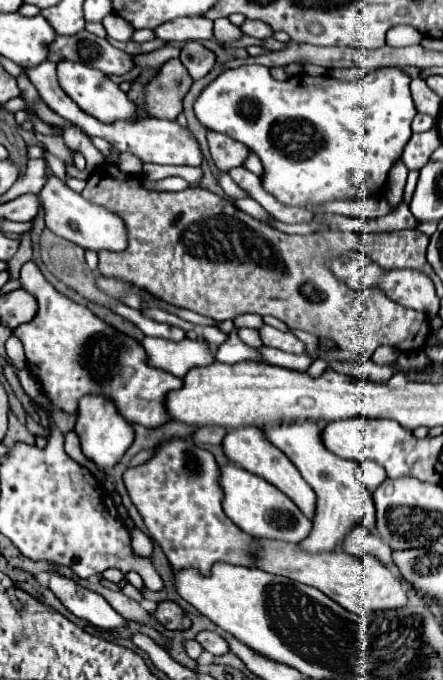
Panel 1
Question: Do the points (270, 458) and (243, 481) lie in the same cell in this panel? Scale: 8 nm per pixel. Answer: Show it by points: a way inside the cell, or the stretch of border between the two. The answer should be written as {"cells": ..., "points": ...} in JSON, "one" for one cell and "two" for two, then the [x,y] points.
{"cells":"two","points":[[231,463],[236,463],[244,468],[244,470],[264,478],[264,480],[267,480],[278,490],[286,494],[298,507]]}

